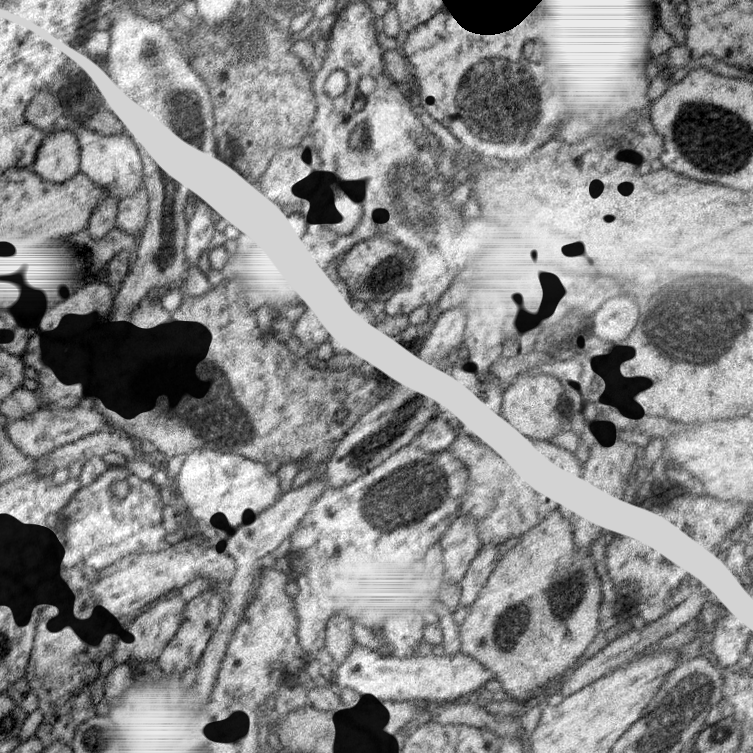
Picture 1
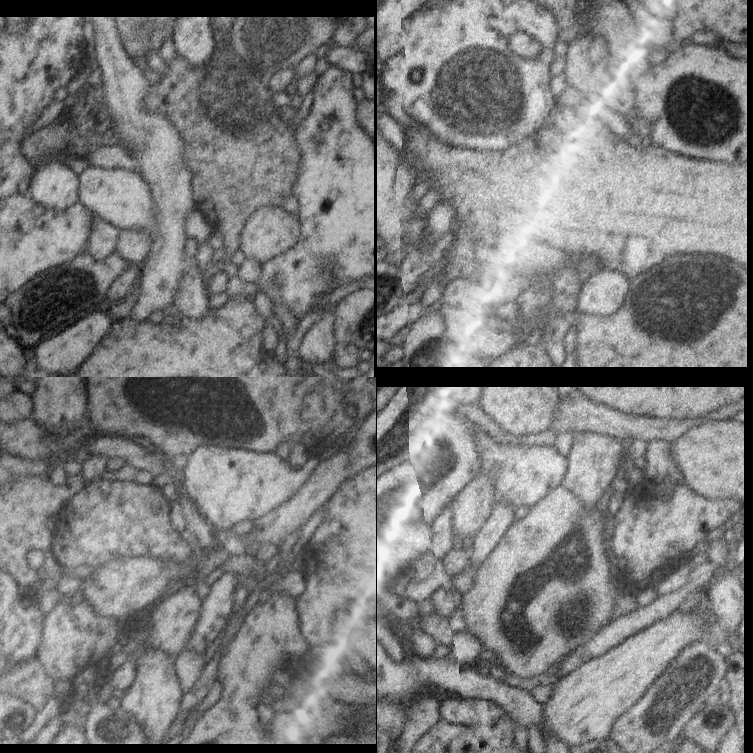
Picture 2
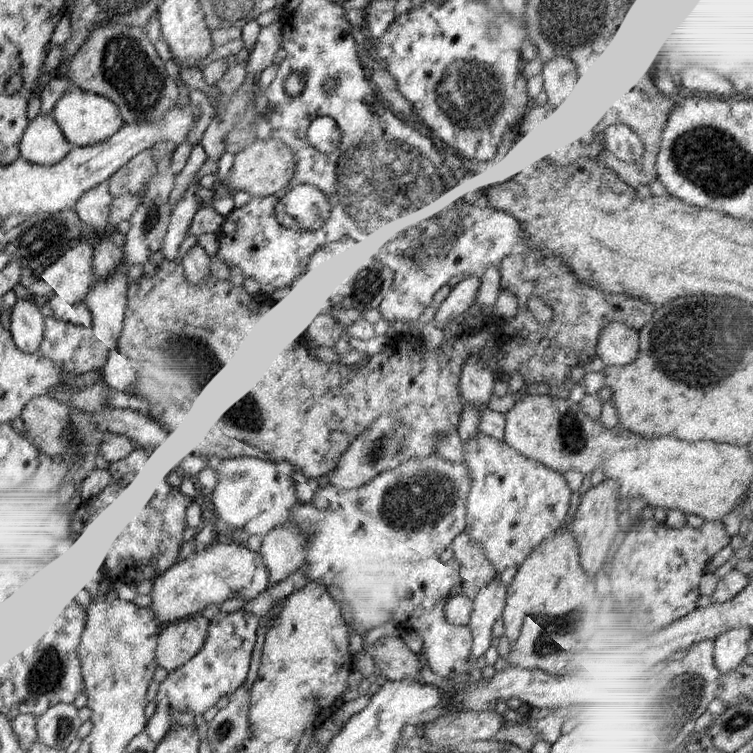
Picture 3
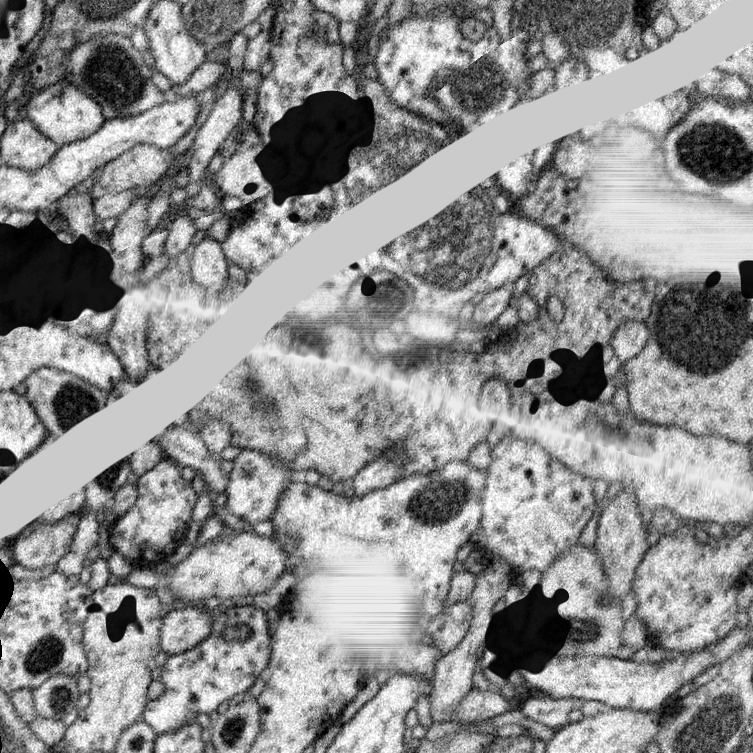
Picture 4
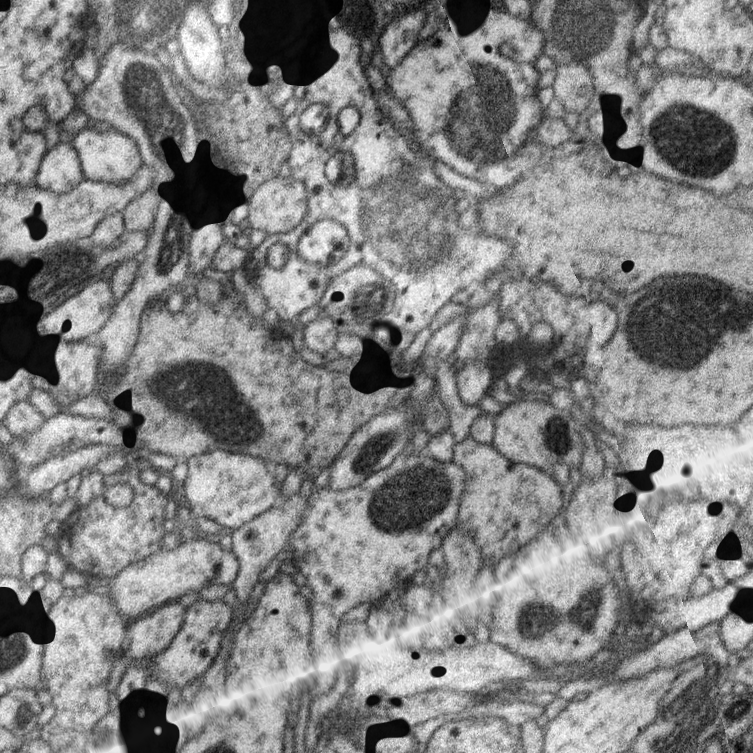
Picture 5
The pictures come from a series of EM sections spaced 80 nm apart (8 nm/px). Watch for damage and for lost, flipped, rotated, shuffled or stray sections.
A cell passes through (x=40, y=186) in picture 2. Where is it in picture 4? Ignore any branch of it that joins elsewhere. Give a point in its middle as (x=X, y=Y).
(x=23, y=146)

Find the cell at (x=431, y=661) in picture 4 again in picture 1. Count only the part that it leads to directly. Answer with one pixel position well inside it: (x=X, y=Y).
(x=340, y=642)

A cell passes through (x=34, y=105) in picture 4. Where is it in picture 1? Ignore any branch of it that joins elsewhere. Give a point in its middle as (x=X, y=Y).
(x=114, y=164)

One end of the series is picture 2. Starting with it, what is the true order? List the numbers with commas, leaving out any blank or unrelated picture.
2, 1, 5, 3, 4

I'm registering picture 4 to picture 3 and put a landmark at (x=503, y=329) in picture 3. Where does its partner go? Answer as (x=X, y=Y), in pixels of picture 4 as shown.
(x=524, y=338)

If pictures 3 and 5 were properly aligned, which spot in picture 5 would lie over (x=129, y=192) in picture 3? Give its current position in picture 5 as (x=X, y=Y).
(x=146, y=225)

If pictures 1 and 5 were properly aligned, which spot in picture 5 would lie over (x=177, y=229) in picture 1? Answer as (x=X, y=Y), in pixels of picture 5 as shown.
(x=183, y=230)

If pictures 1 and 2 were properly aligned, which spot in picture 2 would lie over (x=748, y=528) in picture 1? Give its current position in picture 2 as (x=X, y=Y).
(x=732, y=527)

